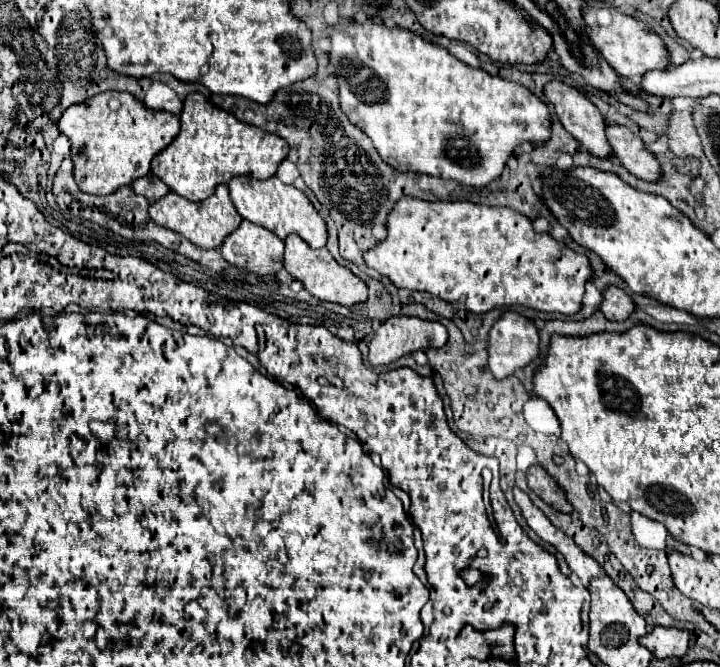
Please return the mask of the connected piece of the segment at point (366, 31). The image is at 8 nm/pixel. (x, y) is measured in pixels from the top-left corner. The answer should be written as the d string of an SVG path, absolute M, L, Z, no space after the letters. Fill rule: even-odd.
M366 20L364 24L338 24L330 40L330 62L336 66L342 110L366 132L382 160L396 170L450 178L466 186L482 188L502 176L508 158L514 156L518 146L524 142L544 144L550 138L552 116L536 94L522 84L490 76L484 70L460 62L446 48L424 42L418 34L398 26L388 30L384 24Z

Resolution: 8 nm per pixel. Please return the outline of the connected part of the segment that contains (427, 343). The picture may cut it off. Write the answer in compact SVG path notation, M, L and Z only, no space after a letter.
M408 316L388 318L386 322L382 322L382 326L376 330L370 342L368 362L372 366L388 366L406 354L412 354L416 350L426 350L426 348L442 348L446 342L448 342L448 330L440 322L428 322L420 318L408 318Z

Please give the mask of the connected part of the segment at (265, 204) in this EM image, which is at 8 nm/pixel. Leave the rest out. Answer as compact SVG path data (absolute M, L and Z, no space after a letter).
M236 176L228 182L228 188L230 188L230 196L232 196L234 206L244 220L250 220L254 224L268 228L270 232L274 232L282 240L290 234L298 234L312 248L326 246L326 240L328 240L326 222L316 212L316 208L306 198L306 194L300 192L298 188L282 184L276 176L272 176L268 180L254 180L248 176Z

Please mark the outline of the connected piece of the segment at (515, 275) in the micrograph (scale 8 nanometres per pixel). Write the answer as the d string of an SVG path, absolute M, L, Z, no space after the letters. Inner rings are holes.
M402 198L402 202L394 206L388 218L388 238L374 250L368 250L364 260L378 274L388 276L398 288L430 292L444 302L462 304L474 314L518 304L542 312L576 314L582 308L584 284L594 276L590 260L584 254L564 248L550 234L534 232L532 220L512 208L480 206L476 212L472 202L426 202L418 198Z

